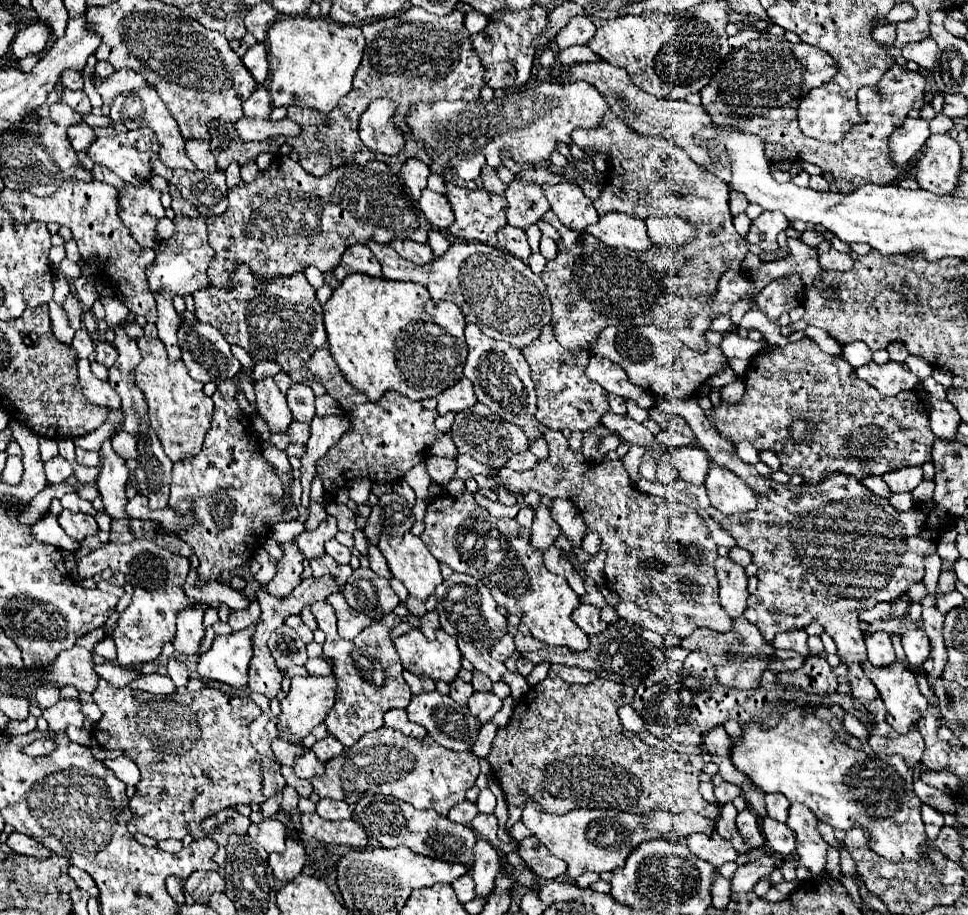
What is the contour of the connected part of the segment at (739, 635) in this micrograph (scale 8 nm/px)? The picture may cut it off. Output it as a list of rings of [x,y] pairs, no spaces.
[[[745,617],[733,621],[731,631],[719,633],[707,627],[697,627],[689,637],[681,639],[681,647],[687,651],[701,651],[709,657],[713,665],[725,661],[749,661],[759,659],[769,663],[775,649],[765,641],[755,625]]]

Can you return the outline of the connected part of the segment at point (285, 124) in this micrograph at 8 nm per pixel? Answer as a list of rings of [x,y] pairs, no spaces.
[[[243,115],[239,121],[233,123],[237,135],[243,141],[265,141],[271,135],[293,135],[299,133],[299,127],[289,121],[289,119],[281,119],[281,121],[271,121],[271,119],[261,119],[261,117],[247,117]]]

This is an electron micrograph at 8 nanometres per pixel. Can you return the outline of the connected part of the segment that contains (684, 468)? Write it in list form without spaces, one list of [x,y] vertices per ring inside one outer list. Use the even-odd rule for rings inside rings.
[[[679,447],[673,449],[669,455],[669,463],[679,471],[681,479],[693,483],[693,485],[703,485],[707,471],[709,471],[709,457],[701,447]]]

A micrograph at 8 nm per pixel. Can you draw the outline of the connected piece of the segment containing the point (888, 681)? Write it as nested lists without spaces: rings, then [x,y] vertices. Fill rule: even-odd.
[[[863,661],[863,671],[875,683],[875,687],[877,687],[877,691],[879,691],[883,703],[885,703],[885,709],[889,713],[887,723],[897,733],[907,733],[909,727],[911,727],[911,723],[917,723],[923,717],[923,713],[927,711],[927,707],[929,707],[927,699],[919,693],[915,673],[911,669],[907,669],[901,661],[895,661],[891,665],[887,665],[887,667],[875,667],[869,661]]]

